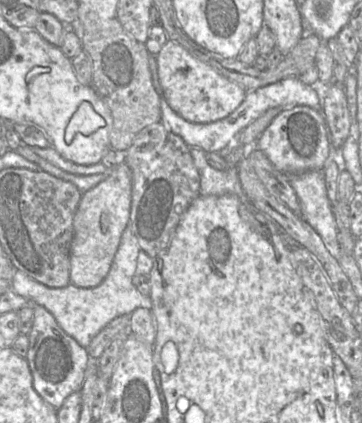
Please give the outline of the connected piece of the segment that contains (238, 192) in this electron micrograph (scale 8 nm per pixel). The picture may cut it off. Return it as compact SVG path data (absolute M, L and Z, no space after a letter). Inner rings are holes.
M190 147L190 153L200 175L200 195L234 194L245 204L249 204L241 187L236 167L231 166L229 170L224 171L217 170L208 164L206 161L207 153L202 149Z

